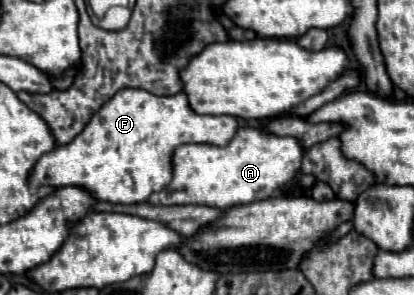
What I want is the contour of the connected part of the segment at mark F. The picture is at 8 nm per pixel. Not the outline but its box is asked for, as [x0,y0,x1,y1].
[28,88,238,204]

